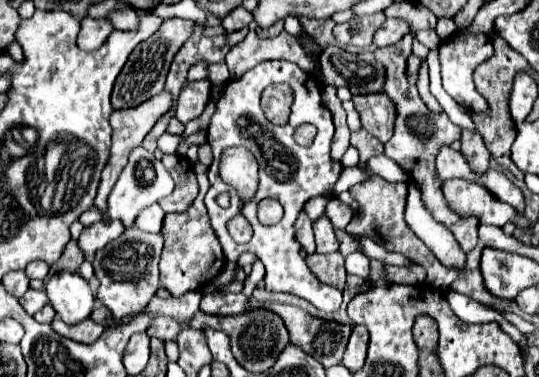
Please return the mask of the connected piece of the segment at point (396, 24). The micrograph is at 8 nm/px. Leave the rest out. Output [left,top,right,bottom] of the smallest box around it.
[372,18,410,48]

